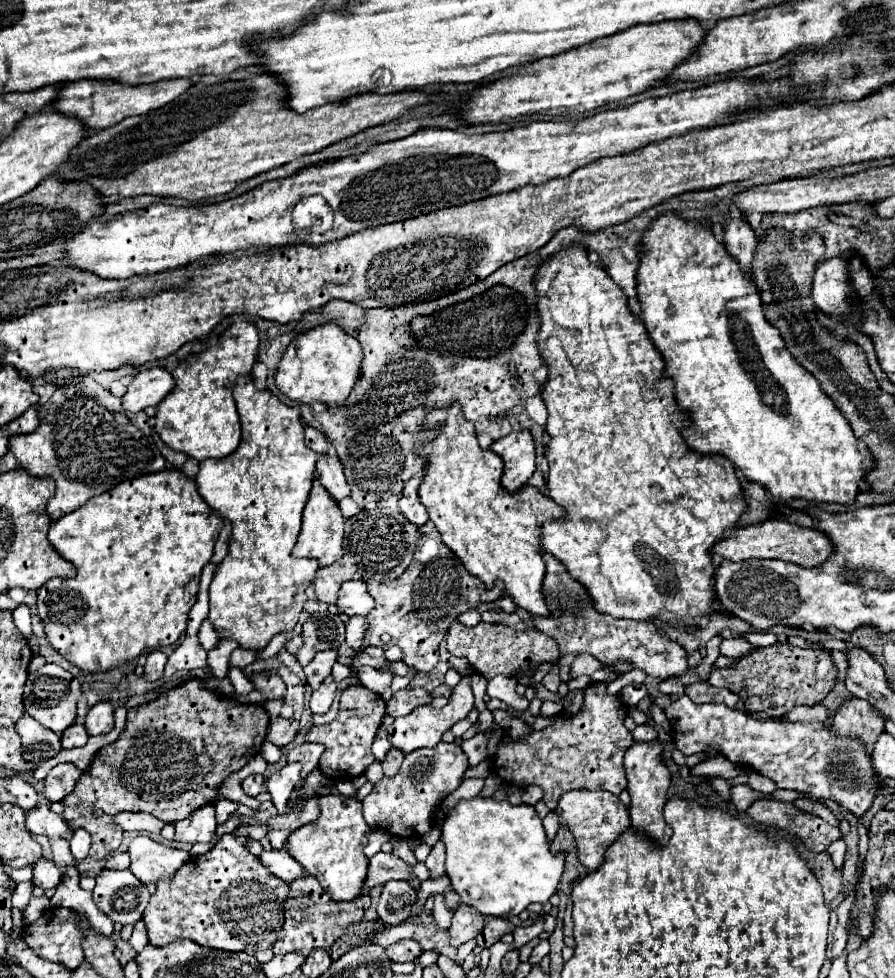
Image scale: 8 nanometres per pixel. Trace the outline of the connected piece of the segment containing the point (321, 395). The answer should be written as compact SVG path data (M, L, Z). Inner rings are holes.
M326 322L308 332L298 334L288 350L284 352L276 368L276 386L278 390L294 402L310 404L314 400L324 402L326 406L340 406L348 398L354 382L360 376L362 348L356 338L348 336L338 324Z

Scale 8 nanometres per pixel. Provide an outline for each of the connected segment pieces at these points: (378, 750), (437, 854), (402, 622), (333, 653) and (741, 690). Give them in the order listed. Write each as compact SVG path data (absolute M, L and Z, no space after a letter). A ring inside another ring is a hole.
M382 726L380 730L378 730L378 734L376 734L376 740L374 740L374 744L372 744L372 750L374 750L374 756L376 756L376 760L384 760L384 756L386 756L386 752L392 748L392 744L390 744L390 740L388 740L388 732L386 732L386 728Z
M442 840L430 850L426 866L430 868L430 878L440 878L440 872L446 872L444 870L444 844L442 844Z
M432 530L422 534L412 564L408 570L388 584L380 584L374 580L366 580L370 596L376 600L374 610L366 616L370 630L364 638L366 646L400 646L402 660L418 672L430 672L438 664L438 646L448 630L448 626L466 610L478 608L480 604L496 602L504 598L504 584L500 580L494 588L486 588L476 576L472 576L464 564L460 564L458 556L440 540L440 532ZM382 636L388 636L384 642Z
M324 650L324 652L318 652L316 656L314 656L314 660L304 668L304 672L306 672L306 676L308 676L308 684L316 690L318 688L318 684L330 674L330 670L332 670L332 666L334 666L334 662L336 662L336 658L338 658L338 650Z
M772 644L768 648L754 648L726 670L712 670L710 684L728 688L744 702L746 712L766 712L768 716L782 718L796 706L816 706L836 686L838 670L828 650L796 648L792 644Z

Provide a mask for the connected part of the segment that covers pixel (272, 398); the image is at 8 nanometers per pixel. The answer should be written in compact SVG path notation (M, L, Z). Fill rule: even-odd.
M240 376L234 386L234 400L242 422L240 446L226 458L210 458L200 462L200 472L194 478L200 496L208 502L208 506L220 512L232 524L228 556L214 572L214 580L210 584L208 620L214 624L222 640L230 638L240 642L242 648L262 650L276 634L294 630L302 606L308 600L304 586L314 584L316 580L318 562L312 558L292 556L292 548L300 534L302 510L308 502L312 480L316 478L318 454L308 450L308 446L304 444L304 424L300 420L300 408L286 406L270 390L258 390L252 376Z

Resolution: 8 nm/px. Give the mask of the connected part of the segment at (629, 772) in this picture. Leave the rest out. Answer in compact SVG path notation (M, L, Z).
M652 740L652 742L644 742L644 744L634 744L632 748L626 750L624 756L624 768L626 768L626 778L628 778L628 792L632 798L632 806L630 806L630 820L632 826L640 832L646 832L648 836L652 836L654 842L658 844L666 844L672 836L662 810L664 804L668 800L668 788L670 788L670 770L662 760L664 754L664 746L660 744L660 740Z

